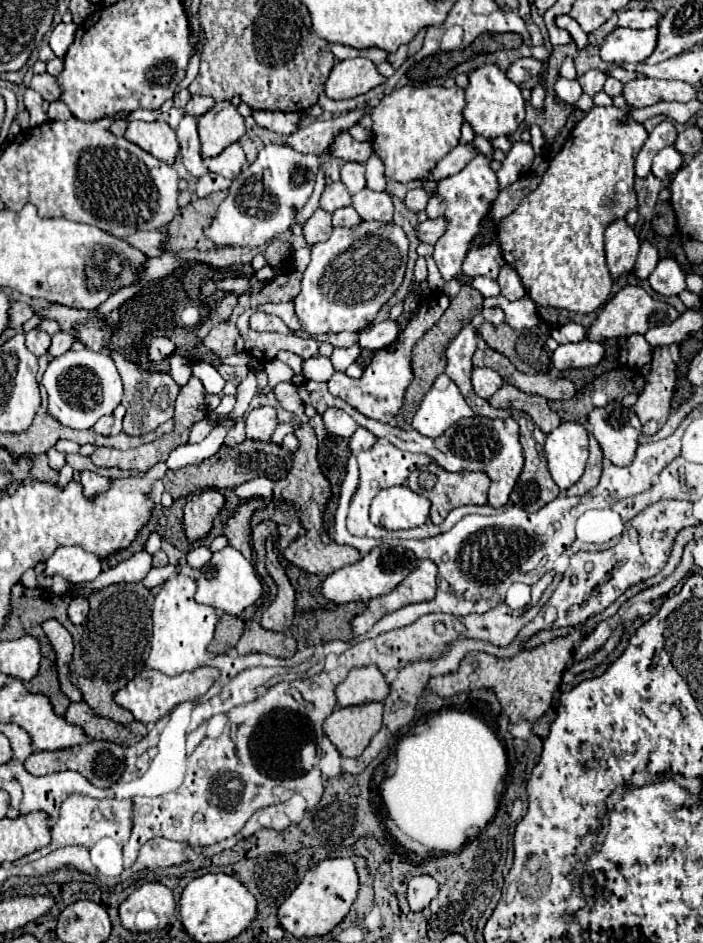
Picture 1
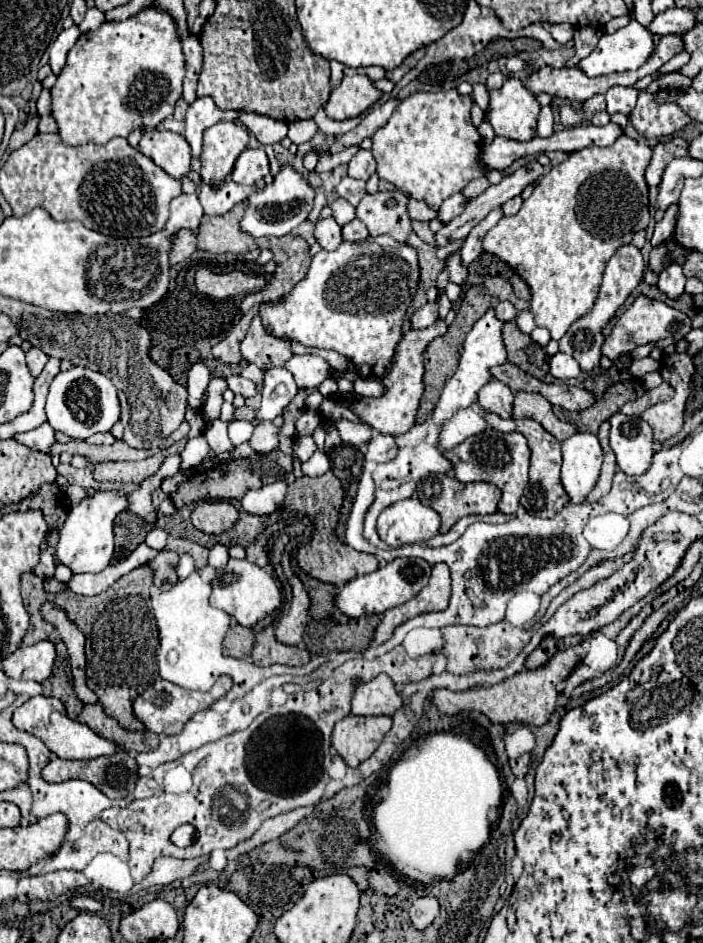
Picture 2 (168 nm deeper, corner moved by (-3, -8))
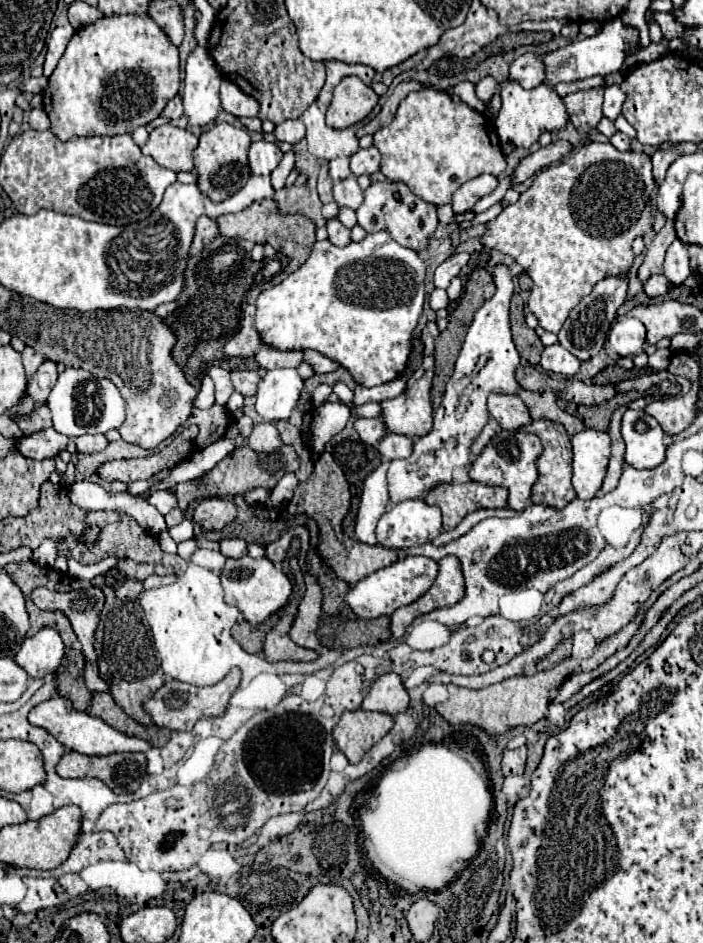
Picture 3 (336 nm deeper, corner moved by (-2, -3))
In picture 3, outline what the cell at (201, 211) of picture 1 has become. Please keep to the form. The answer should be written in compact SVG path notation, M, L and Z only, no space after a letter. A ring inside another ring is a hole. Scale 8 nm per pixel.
M262 199L262 201L254 201L250 207L242 209L240 213L230 213L230 215L222 215L216 219L218 223L218 229L220 229L220 235L226 235L226 237L242 237L246 241L250 241L254 244L270 243L274 245L276 251L280 251L286 259L286 269L284 273L278 273L274 279L266 281L264 285L260 285L260 289L252 289L248 293L248 301L252 303L256 299L256 295L272 285L278 285L282 279L286 279L286 275L290 275L292 271L296 271L308 257L310 257L310 251L312 251L312 245L316 243L316 227L310 219L306 217L300 217L300 215L282 215L276 207L276 203L272 199Z

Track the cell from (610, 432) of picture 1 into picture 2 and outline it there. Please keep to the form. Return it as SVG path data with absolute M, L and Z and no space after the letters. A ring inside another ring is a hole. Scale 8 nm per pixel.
M621 412L609 418L611 448L619 468L629 476L645 474L653 460L653 430L643 418L631 418Z

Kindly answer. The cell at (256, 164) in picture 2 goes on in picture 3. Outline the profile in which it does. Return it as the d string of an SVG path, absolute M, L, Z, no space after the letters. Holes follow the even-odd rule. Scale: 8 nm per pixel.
M254 141L248 151L248 163L252 175L270 175L282 159L282 151L268 141Z

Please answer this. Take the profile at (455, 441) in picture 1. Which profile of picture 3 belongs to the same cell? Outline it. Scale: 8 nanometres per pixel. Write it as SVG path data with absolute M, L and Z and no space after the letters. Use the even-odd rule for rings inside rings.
M500 431L490 439L490 443L470 465L470 479L486 485L506 487L510 491L508 507L514 511L522 511L530 503L530 489L538 477L536 459L540 453L542 453L542 445L536 435L524 431Z

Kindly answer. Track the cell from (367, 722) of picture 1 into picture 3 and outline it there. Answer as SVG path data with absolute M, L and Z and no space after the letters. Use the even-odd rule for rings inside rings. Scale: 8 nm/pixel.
M362 709L346 711L334 727L334 741L350 763L358 763L374 743L378 743L394 725L392 715L368 713Z

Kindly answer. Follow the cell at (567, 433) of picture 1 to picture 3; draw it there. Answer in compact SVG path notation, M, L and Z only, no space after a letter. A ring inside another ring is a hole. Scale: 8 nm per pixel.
M582 429L572 435L572 485L578 499L592 499L606 475L610 437L606 431Z

